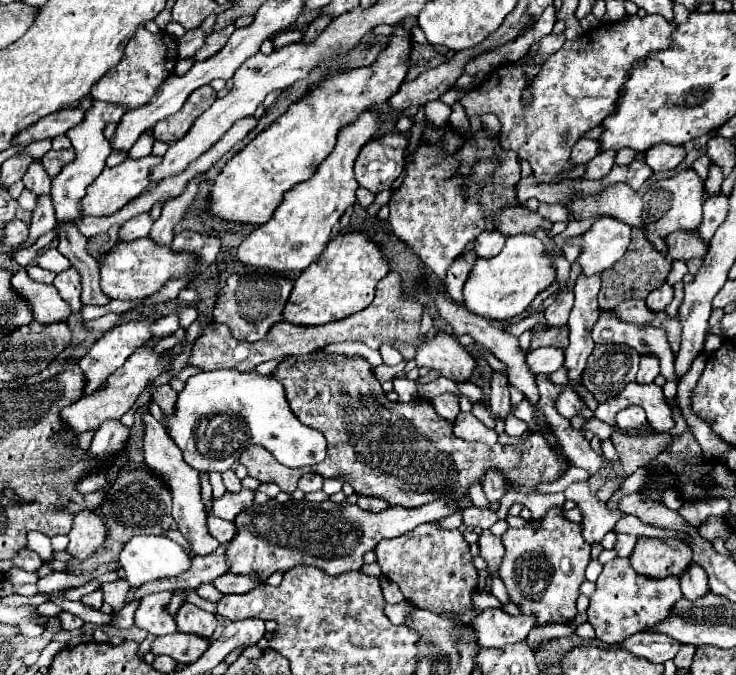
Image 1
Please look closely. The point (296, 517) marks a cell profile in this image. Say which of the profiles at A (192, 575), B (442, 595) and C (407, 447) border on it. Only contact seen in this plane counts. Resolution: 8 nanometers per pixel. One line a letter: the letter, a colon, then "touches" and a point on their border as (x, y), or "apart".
A: touches (226, 558)
B: touches (403, 533)
C: touches (428, 503)

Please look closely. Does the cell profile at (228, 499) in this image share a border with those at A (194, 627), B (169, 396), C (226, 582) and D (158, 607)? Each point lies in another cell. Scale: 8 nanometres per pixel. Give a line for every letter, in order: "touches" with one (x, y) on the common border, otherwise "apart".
A: apart
B: apart
C: apart
D: apart

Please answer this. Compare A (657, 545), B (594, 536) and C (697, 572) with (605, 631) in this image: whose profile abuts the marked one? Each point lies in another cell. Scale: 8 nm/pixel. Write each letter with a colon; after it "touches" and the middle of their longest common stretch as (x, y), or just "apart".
A: touches (646, 576)
B: apart
C: touches (680, 587)

